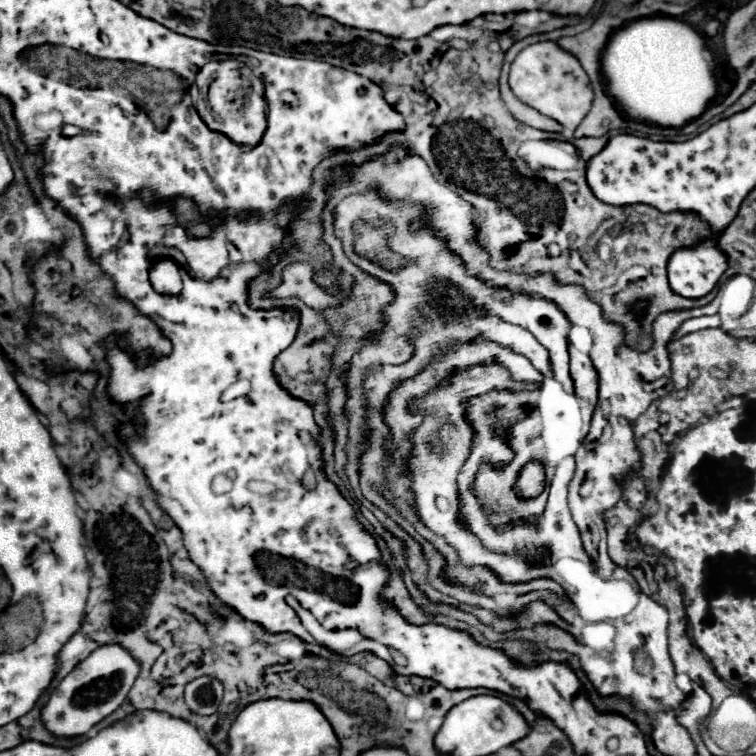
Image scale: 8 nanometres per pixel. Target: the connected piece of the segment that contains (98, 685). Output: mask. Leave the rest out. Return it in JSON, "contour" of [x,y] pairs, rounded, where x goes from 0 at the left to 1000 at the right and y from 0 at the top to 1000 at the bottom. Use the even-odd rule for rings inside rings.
{"contour":[[[156,852],[127,857],[69,913],[63,929],[53,939],[58,963],[74,976],[98,976],[114,971],[124,958],[148,944],[164,929],[183,892],[185,878],[180,878],[180,873],[175,873],[175,868],[169,868],[169,862]]]}

